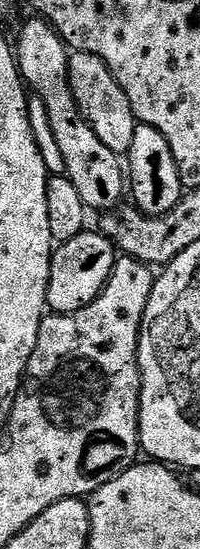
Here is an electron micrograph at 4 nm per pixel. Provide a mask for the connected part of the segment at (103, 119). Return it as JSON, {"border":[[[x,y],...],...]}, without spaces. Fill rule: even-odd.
{"border":[[[72,51],[68,57],[68,72],[74,101],[78,101],[82,117],[90,121],[90,129],[94,129],[94,134],[102,140],[102,145],[106,145],[106,149],[121,157],[127,156],[130,145],[134,145],[138,120],[134,109],[130,109],[126,93],[122,93],[122,85],[114,81],[106,61],[102,61],[102,57],[94,57],[94,53]]]}

